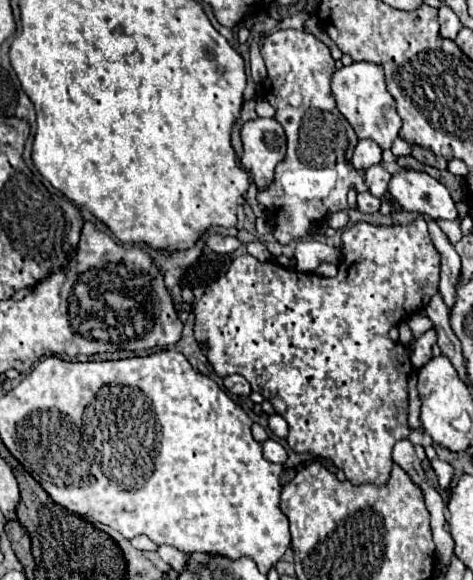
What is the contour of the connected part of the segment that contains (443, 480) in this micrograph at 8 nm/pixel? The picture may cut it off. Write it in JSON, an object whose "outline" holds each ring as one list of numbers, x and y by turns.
{"outline":[[432,460,432,468,436,472,439,488,446,490,450,484,450,478,452,478,452,466,442,460]]}

